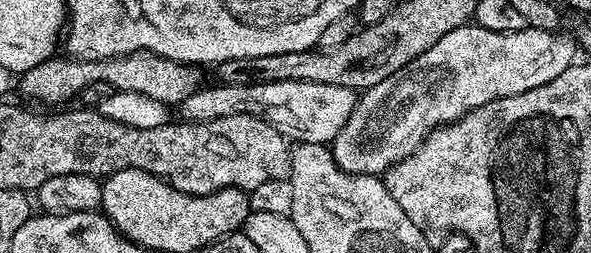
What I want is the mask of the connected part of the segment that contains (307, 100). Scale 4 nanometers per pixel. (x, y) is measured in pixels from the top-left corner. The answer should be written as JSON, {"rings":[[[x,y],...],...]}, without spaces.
{"rings":[[[276,80],[274,84],[240,84],[203,85],[201,90],[192,92],[180,104],[181,117],[187,122],[211,122],[226,116],[252,114],[263,118],[272,128],[276,128],[287,140],[299,142],[333,143],[335,136],[348,124],[356,101],[355,91],[340,88],[336,84],[316,84],[304,80]]]}

